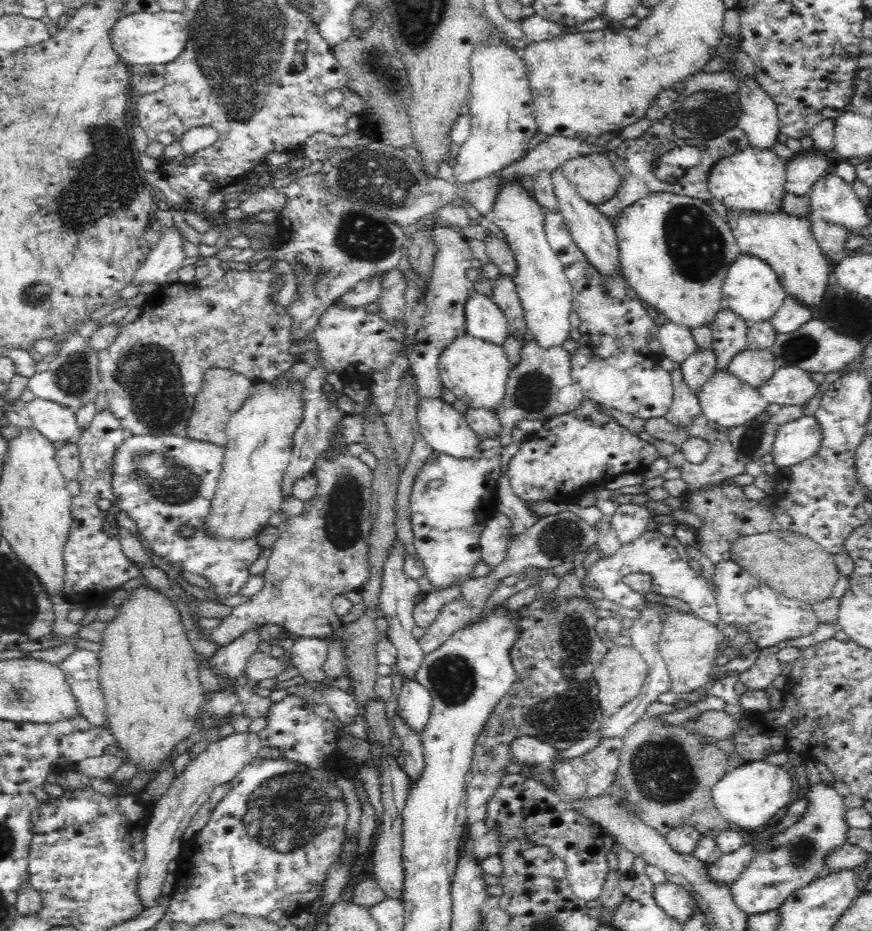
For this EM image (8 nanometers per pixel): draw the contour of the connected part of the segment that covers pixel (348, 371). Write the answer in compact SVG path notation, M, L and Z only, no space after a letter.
M335 302L326 308L320 316L312 336L312 347L318 349L316 356L326 371L333 372L341 378L343 384L359 382L369 388L372 376L377 371L388 368L403 347L404 320L402 322L386 322L376 313L367 313L362 308L343 308Z

